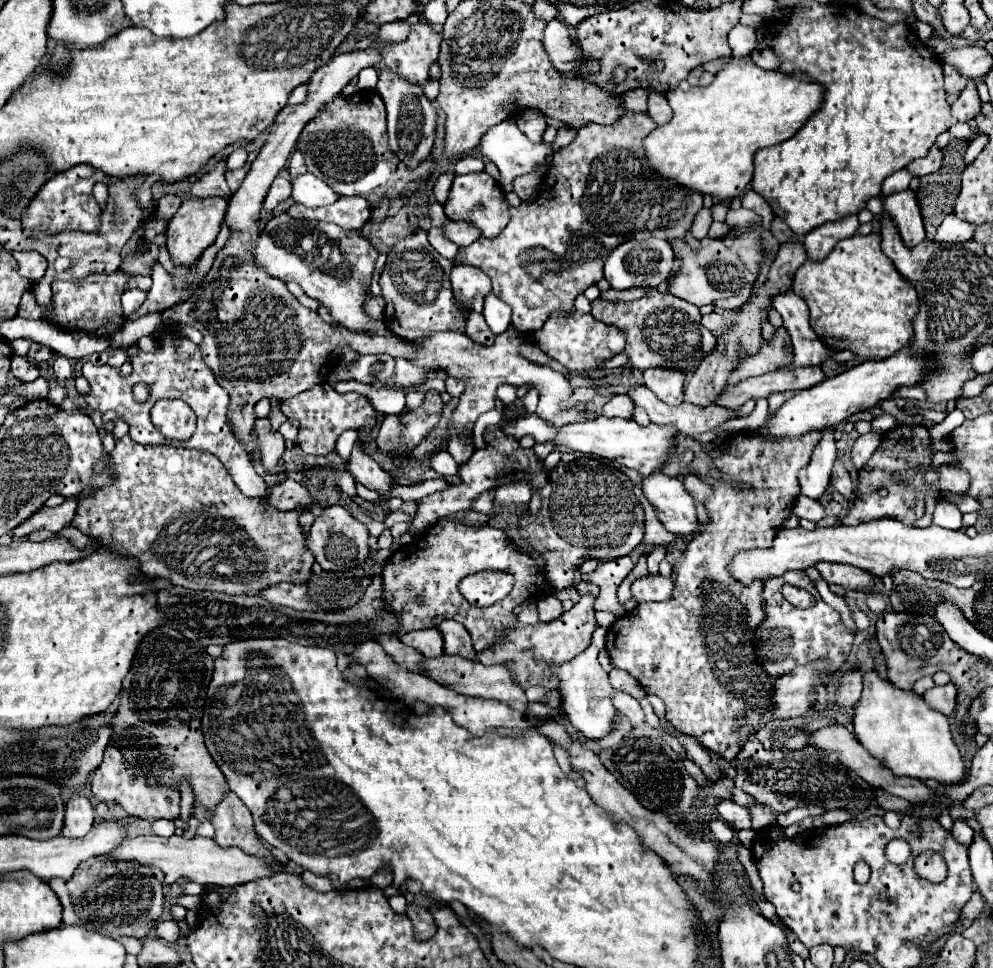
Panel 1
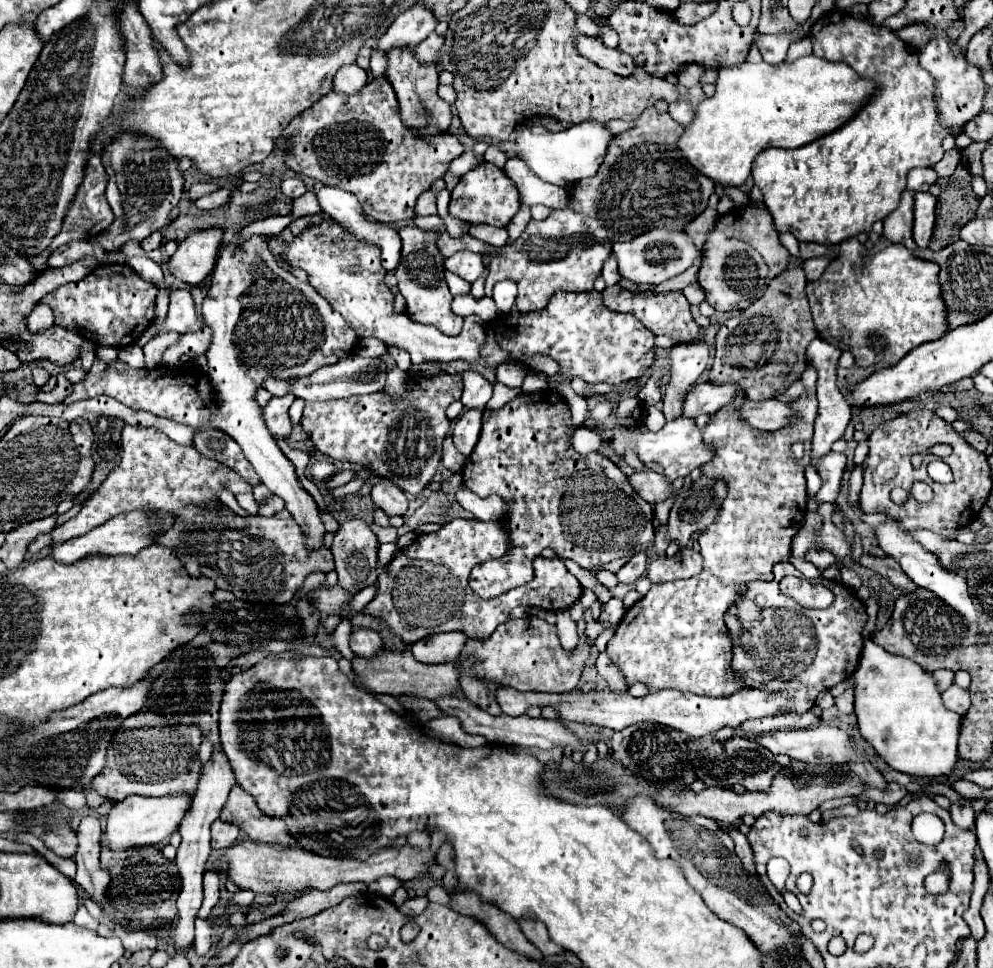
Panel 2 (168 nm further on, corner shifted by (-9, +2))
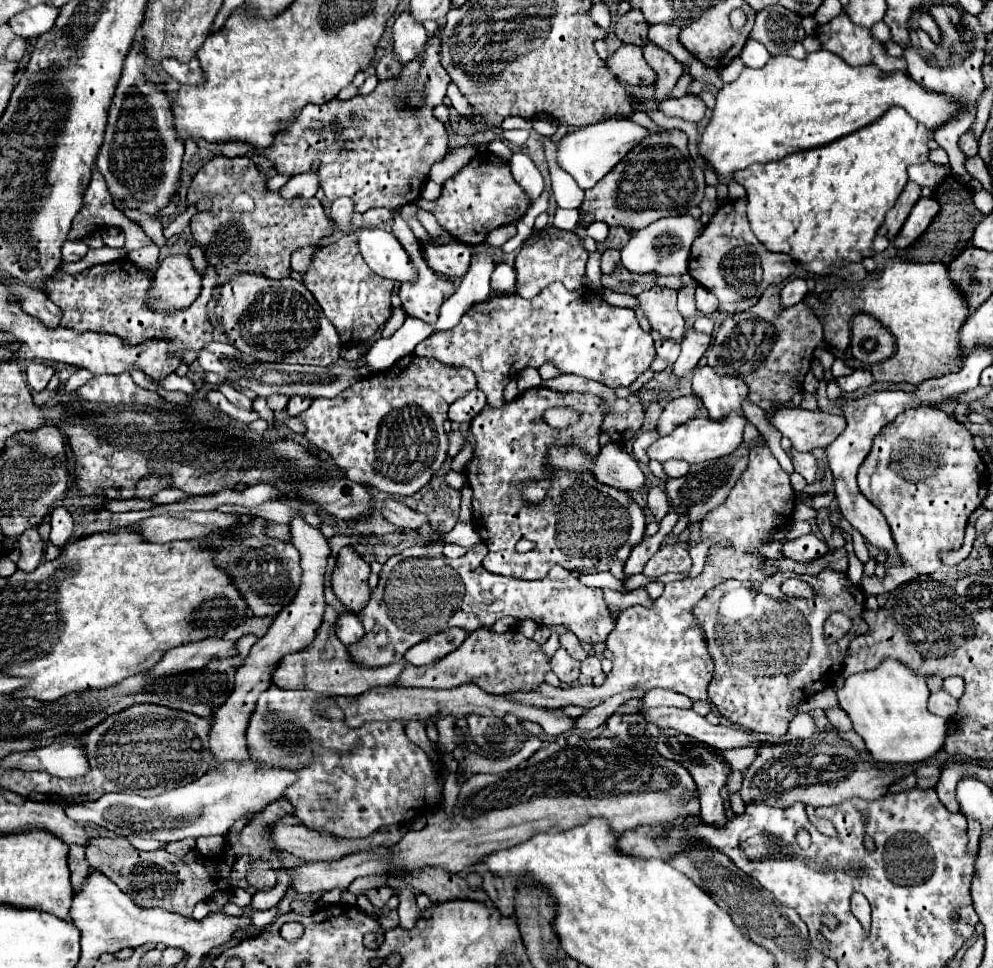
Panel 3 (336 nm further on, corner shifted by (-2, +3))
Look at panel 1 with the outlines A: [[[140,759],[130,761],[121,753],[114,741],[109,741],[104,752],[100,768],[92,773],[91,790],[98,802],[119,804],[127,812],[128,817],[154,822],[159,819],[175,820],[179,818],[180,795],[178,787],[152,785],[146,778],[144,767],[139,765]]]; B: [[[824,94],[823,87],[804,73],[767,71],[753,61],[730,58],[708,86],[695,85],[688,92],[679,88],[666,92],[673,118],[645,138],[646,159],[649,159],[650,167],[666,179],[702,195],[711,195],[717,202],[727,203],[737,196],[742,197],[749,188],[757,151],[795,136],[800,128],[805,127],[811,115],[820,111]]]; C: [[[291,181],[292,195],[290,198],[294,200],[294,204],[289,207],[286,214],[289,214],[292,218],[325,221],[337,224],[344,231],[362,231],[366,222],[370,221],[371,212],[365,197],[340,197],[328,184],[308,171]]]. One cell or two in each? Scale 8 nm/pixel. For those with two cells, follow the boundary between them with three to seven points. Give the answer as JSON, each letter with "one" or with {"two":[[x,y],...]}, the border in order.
{"A":"one","B":"one","C":{"two":[[340,197],[328,205],[316,207],[294,203]]}}

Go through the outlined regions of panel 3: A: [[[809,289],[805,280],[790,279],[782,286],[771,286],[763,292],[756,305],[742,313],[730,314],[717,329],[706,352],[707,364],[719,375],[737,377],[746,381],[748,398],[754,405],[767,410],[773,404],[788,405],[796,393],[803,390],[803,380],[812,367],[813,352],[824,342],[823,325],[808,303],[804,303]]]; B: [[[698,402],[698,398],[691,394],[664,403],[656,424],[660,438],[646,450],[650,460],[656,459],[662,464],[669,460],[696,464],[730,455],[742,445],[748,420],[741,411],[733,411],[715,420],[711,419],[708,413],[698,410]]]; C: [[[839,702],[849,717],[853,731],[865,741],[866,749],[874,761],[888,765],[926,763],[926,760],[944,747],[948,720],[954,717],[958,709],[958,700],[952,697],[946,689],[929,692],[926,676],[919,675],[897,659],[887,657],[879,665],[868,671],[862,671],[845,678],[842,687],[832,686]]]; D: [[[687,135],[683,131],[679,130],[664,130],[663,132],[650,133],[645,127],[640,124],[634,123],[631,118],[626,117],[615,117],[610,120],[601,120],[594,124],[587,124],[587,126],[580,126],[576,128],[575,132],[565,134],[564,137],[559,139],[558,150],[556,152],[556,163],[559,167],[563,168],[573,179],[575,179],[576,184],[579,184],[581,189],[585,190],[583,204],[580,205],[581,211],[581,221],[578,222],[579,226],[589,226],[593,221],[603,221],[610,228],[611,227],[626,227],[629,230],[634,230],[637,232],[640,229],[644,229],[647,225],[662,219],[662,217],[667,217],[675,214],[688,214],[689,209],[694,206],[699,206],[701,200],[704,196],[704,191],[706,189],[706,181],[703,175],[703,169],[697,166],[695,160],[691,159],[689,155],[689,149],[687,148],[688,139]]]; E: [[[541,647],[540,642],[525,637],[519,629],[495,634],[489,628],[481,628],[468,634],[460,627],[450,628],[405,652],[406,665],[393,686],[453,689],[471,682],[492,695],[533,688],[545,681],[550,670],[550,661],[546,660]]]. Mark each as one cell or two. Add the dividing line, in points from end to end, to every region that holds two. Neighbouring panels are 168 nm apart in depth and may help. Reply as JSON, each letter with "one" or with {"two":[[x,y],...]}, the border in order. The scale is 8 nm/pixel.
{"A":{"two":[[781,287],[779,289],[779,306],[782,309],[792,304],[803,302]]},"B":{"two":[[700,412],[688,418],[660,438]]},"C":{"two":[[930,692],[927,700],[927,709],[935,715],[943,716],[947,720]]},"D":{"two":[[650,134],[636,145],[605,176],[592,187],[585,190]]},"E":{"two":[[468,634],[463,642],[445,656],[419,665],[406,662]]}}

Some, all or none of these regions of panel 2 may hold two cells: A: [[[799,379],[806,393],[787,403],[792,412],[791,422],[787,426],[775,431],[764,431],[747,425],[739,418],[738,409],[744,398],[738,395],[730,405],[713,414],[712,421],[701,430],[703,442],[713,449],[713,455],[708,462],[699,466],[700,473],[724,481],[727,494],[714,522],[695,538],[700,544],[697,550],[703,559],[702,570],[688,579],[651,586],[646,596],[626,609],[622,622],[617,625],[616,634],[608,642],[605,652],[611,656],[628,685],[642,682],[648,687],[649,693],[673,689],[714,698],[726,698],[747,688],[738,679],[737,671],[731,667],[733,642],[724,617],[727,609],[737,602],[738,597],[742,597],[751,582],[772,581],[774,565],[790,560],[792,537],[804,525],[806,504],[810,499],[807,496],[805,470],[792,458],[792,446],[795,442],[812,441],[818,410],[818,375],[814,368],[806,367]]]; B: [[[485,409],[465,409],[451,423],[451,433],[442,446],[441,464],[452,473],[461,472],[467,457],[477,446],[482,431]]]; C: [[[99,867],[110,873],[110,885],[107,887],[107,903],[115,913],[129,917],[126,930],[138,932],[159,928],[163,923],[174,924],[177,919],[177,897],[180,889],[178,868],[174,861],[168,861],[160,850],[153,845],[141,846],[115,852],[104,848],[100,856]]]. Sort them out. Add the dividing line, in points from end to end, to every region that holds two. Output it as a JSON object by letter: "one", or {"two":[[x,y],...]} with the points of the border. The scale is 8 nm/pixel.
{"A":"one","B":{"two":[[450,434],[453,445],[466,457]]},"C":"one"}

